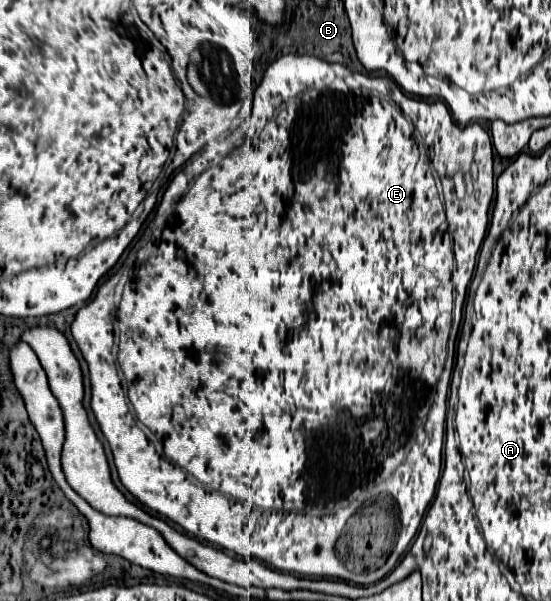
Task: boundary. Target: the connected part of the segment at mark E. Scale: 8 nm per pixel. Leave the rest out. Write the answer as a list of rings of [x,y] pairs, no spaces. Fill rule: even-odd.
[[[288,54],[288,55],[284,55],[284,56],[282,56],[282,57],[279,57],[279,59],[277,59],[277,61],[275,61],[275,63],[271,63],[271,65],[269,65],[269,67],[267,67],[267,71],[265,71],[265,75],[263,75],[263,81],[261,81],[261,85],[257,85],[257,87],[256,87],[256,88],[255,88],[255,90],[254,90],[254,95],[253,95],[253,108],[252,108],[252,114],[251,114],[251,119],[249,119],[249,121],[247,121],[247,123],[243,123],[243,125],[241,125],[241,127],[239,127],[239,129],[237,129],[237,131],[235,131],[235,133],[233,133],[233,135],[231,135],[231,137],[229,137],[229,139],[227,139],[227,143],[225,143],[225,146],[224,146],[224,145],[222,145],[222,143],[220,143],[220,144],[218,144],[218,145],[211,145],[211,144],[210,144],[210,145],[209,145],[209,144],[208,144],[208,145],[206,145],[206,147],[205,147],[205,148],[204,148],[204,149],[203,149],[203,150],[202,150],[202,151],[201,151],[201,152],[199,152],[199,153],[196,153],[196,154],[195,154],[195,155],[193,155],[193,156],[192,156],[192,157],[191,157],[191,159],[190,159],[190,160],[189,160],[189,161],[188,161],[188,162],[187,162],[187,163],[186,163],[186,165],[185,165],[185,167],[183,167],[183,168],[181,168],[181,169],[180,169],[180,171],[179,171],[179,172],[178,172],[178,173],[177,173],[177,175],[175,175],[175,179],[173,179],[173,181],[171,181],[171,185],[169,185],[169,187],[167,187],[167,191],[165,191],[165,197],[163,197],[163,203],[161,203],[161,209],[159,209],[159,215],[161,215],[161,221],[159,221],[159,227],[157,227],[157,229],[155,229],[155,231],[153,231],[153,237],[151,237],[151,241],[149,241],[149,243],[147,243],[147,245],[145,245],[145,247],[143,247],[143,249],[139,249],[139,253],[137,253],[137,257],[135,257],[135,265],[133,265],[133,269],[131,269],[131,271],[129,271],[129,270],[128,270],[128,268],[127,268],[127,267],[125,267],[125,268],[121,268],[121,269],[120,269],[120,270],[118,270],[118,271],[117,271],[117,272],[116,272],[116,273],[115,273],[115,274],[114,274],[114,275],[113,275],[113,276],[111,276],[111,277],[110,277],[110,278],[109,278],[109,279],[107,279],[107,280],[106,280],[106,281],[105,281],[105,283],[103,283],[103,285],[101,285],[101,287],[99,287],[99,291],[97,291],[97,295],[95,295],[95,299],[93,299],[93,301],[89,301],[89,303],[87,303],[87,305],[85,305],[85,307],[81,307],[81,309],[79,309],[79,311],[77,311],[77,315],[75,315],[75,321],[73,321],[73,325],[71,325],[71,333],[73,333],[73,337],[75,337],[75,341],[77,341],[77,345],[79,345],[79,349],[81,349],[81,353],[83,353],[83,357],[85,357],[85,361],[87,361],[87,365],[88,365],[88,368],[89,368],[89,375],[90,375],[90,381],[91,381],[91,389],[92,389],[92,391],[91,391],[91,409],[92,409],[92,411],[93,411],[93,414],[94,414],[94,416],[95,416],[95,419],[96,419],[96,422],[97,422],[97,424],[98,424],[98,426],[99,426],[99,427],[101,427],[101,431],[102,431],[102,433],[103,433],[103,435],[105,435],[105,439],[107,439],[107,441],[108,441],[108,443],[109,443],[109,445],[110,445],[110,447],[111,447],[111,451],[112,451],[112,453],[113,453],[113,458],[114,458],[114,464],[115,464],[115,467],[116,467],[116,469],[117,469],[117,473],[118,473],[118,476],[119,476],[119,479],[121,479],[121,483],[123,483],[123,485],[125,485],[125,487],[127,487],[127,491],[129,491],[129,493],[131,493],[131,495],[135,495],[135,497],[137,497],[137,499],[139,499],[139,501],[141,501],[141,503],[145,503],[145,505],[147,505],[147,507],[149,507],[149,509],[153,509],[153,511],[157,511],[157,513],[161,513],[161,515],[165,515],[165,517],[169,517],[169,519],[171,519],[171,521],[173,521],[173,523],[177,523],[177,525],[181,525],[181,527],[183,527],[183,529],[185,529],[185,531],[187,531],[187,534],[189,534],[189,535],[195,535],[195,537],[199,537],[199,539],[201,539],[201,540],[204,540],[204,541],[208,541],[208,542],[209,542],[209,543],[210,543],[210,544],[211,544],[211,545],[213,545],[213,546],[216,546],[216,547],[218,547],[218,548],[221,548],[221,549],[224,549],[224,550],[227,550],[227,551],[229,551],[229,552],[230,552],[230,553],[232,553],[232,554],[234,554],[234,555],[236,555],[236,556],[238,556],[238,555],[239,555],[239,556],[240,556],[240,557],[245,557],[245,559],[259,559],[259,561],[263,561],[263,563],[265,563],[265,565],[269,565],[269,567],[273,567],[273,569],[277,569],[277,571],[283,571],[283,573],[293,573],[293,575],[301,575],[301,577],[339,577],[339,579],[345,579],[345,581],[347,581],[347,583],[357,583],[357,585],[371,585],[371,583],[377,583],[377,577],[373,577],[373,575],[367,575],[367,574],[368,574],[368,573],[369,573],[369,572],[371,572],[371,573],[372,573],[372,572],[375,572],[375,571],[376,571],[376,570],[377,570],[377,569],[378,569],[378,568],[380,568],[380,567],[381,567],[381,566],[383,566],[383,565],[384,565],[384,564],[385,564],[385,561],[387,561],[387,559],[388,559],[388,557],[389,557],[389,555],[391,555],[391,553],[393,553],[393,555],[391,555],[391,559],[393,559],[393,561],[399,561],[399,557],[401,557],[401,555],[403,555],[403,553],[405,553],[405,549],[407,549],[407,547],[409,547],[409,546],[410,546],[410,544],[411,544],[411,541],[412,541],[412,539],[413,539],[413,537],[415,537],[415,534],[416,534],[416,533],[417,533],[417,531],[419,531],[419,525],[421,525],[421,521],[423,521],[423,515],[425,515],[425,511],[427,511],[427,507],[429,507],[429,503],[431,503],[431,499],[433,499],[433,495],[435,495],[435,489],[437,489],[437,485],[438,485],[438,483],[439,483],[439,480],[440,480],[440,477],[441,477],[441,471],[442,471],[442,450],[443,450],[443,445],[444,445],[444,437],[445,437],[445,417],[446,417],[446,412],[447,412],[447,399],[448,399],[448,392],[449,392],[449,389],[450,389],[450,381],[451,381],[451,375],[452,375],[452,370],[453,370],[453,366],[454,366],[454,360],[455,360],[455,352],[456,352],[456,342],[457,342],[457,339],[458,339],[458,335],[459,335],[459,331],[460,331],[460,327],[461,327],[461,323],[462,323],[462,318],[463,318],[463,310],[464,310],[464,305],[465,305],[465,300],[466,300],[466,296],[467,296],[467,290],[468,290],[468,285],[469,285],[469,282],[470,282],[470,280],[471,280],[471,277],[473,277],[473,271],[474,271],[474,269],[475,269],[475,263],[476,263],[476,261],[477,261],[477,255],[478,255],[478,253],[479,253],[479,250],[480,250],[480,247],[481,247],[481,245],[482,245],[482,243],[483,243],[483,240],[484,240],[484,238],[485,238],[485,236],[486,236],[486,233],[487,233],[487,230],[488,230],[488,225],[489,225],[489,224],[488,224],[488,223],[489,223],[489,214],[488,214],[488,212],[489,212],[489,209],[490,209],[490,207],[492,207],[492,206],[491,206],[491,205],[492,205],[492,203],[493,203],[493,200],[492,200],[492,199],[493,199],[493,195],[495,195],[495,185],[493,185],[493,181],[495,181],[495,179],[493,179],[493,147],[491,147],[491,137],[489,137],[489,133],[487,133],[487,131],[485,131],[485,129],[483,129],[483,127],[481,127],[481,125],[477,125],[477,123],[473,123],[473,125],[467,125],[467,127],[457,127],[457,123],[455,123],[455,121],[453,121],[453,117],[451,117],[451,113],[449,113],[449,111],[447,111],[447,105],[445,105],[445,103],[443,103],[443,101],[433,101],[433,103],[429,103],[429,101],[423,101],[423,99],[415,99],[415,97],[409,97],[409,95],[405,95],[405,93],[403,93],[403,91],[401,91],[401,89],[399,89],[399,87],[397,87],[397,85],[395,85],[395,83],[393,83],[393,79],[389,79],[389,77],[367,77],[367,75],[361,75],[361,73],[351,73],[351,71],[349,71],[349,69],[347,69],[347,67],[345,67],[345,65],[339,65],[339,63],[327,63],[327,61],[321,61],[321,59],[317,59],[317,57],[313,57],[313,56],[310,56],[310,55],[295,55],[295,54]],[[417,115],[419,115],[419,135],[421,135],[421,141],[419,141],[419,147],[417,147],[417,129],[415,129],[415,123],[417,123]],[[115,319],[117,319],[117,325],[119,325],[119,351],[117,351],[117,361],[119,361],[119,367],[121,367],[121,371],[123,371],[123,375],[125,375],[125,379],[127,379],[127,395],[129,395],[129,401],[131,401],[131,405],[133,405],[133,409],[135,409],[135,415],[137,415],[137,419],[139,419],[139,421],[138,421],[138,420],[136,420],[136,419],[135,419],[135,417],[133,417],[133,415],[132,415],[132,414],[131,414],[131,413],[129,413],[129,405],[127,405],[127,403],[125,403],[125,398],[126,398],[126,394],[125,394],[125,391],[126,391],[126,388],[125,388],[125,386],[123,386],[123,384],[121,384],[121,379],[119,379],[119,375],[117,375],[117,371],[118,371],[118,370],[117,370],[117,368],[118,368],[118,365],[117,365],[117,363],[116,363],[116,362],[115,362],[115,359],[114,359],[114,357],[113,357],[113,353],[111,353],[111,351],[113,351],[113,346],[114,346],[114,343],[115,343],[115,342],[114,342],[114,341],[113,341],[113,335],[114,335],[114,327],[113,327],[113,323],[114,323],[114,321],[115,321]],[[173,463],[177,463],[177,465],[179,465],[179,467],[183,467],[183,469],[173,469]],[[381,463],[399,463],[399,465],[401,465],[401,467],[395,467],[395,471],[393,471],[393,475],[389,475],[389,479],[385,479],[385,483],[383,483],[383,493],[385,493],[385,491],[389,491],[389,495],[393,495],[393,499],[397,499],[397,505],[399,505],[399,513],[401,513],[401,507],[411,507],[411,513],[407,513],[407,511],[405,511],[405,513],[401,513],[401,535],[397,535],[397,547],[395,547],[395,549],[393,549],[393,543],[391,543],[391,541],[389,541],[389,533],[393,533],[393,531],[395,531],[395,521],[397,521],[397,519],[399,519],[399,515],[397,515],[397,509],[395,509],[395,501],[393,501],[393,499],[391,499],[391,497],[389,497],[389,495],[381,495],[381,497],[377,497],[377,499],[375,499],[375,501],[373,501],[373,503],[369,503],[369,505],[365,505],[365,507],[361,507],[361,509],[359,509],[359,511],[357,511],[357,513],[355,513],[355,515],[351,515],[351,511],[349,511],[349,503],[353,503],[353,489],[357,489],[357,479],[369,479],[369,481],[373,481],[373,479],[377,479],[377,477],[375,477],[375,475],[377,475],[377,467],[381,467]]]

